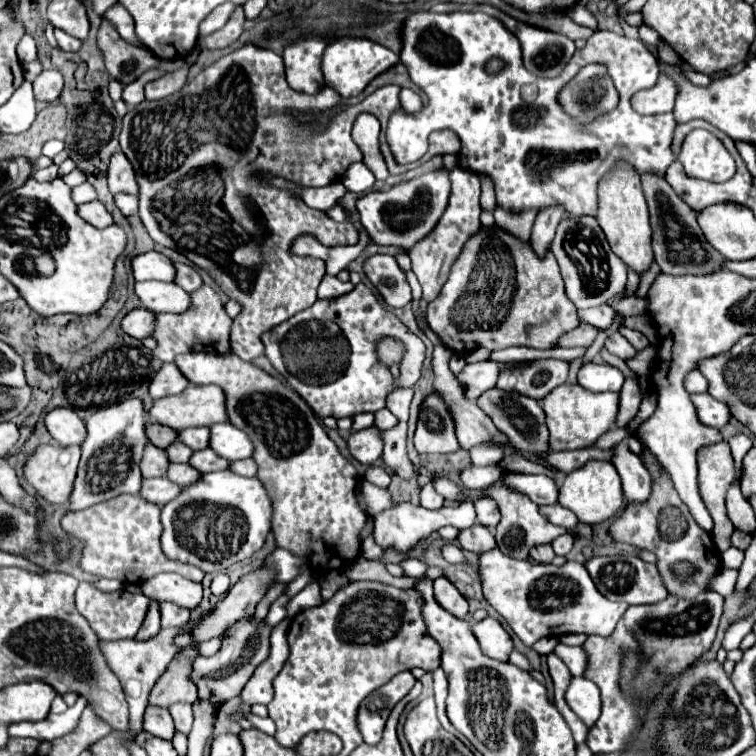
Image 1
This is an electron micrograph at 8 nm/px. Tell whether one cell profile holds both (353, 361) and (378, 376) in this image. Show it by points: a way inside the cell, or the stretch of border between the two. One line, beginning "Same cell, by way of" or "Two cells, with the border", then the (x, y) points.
Same cell, by way of (378, 388), (382, 377)

